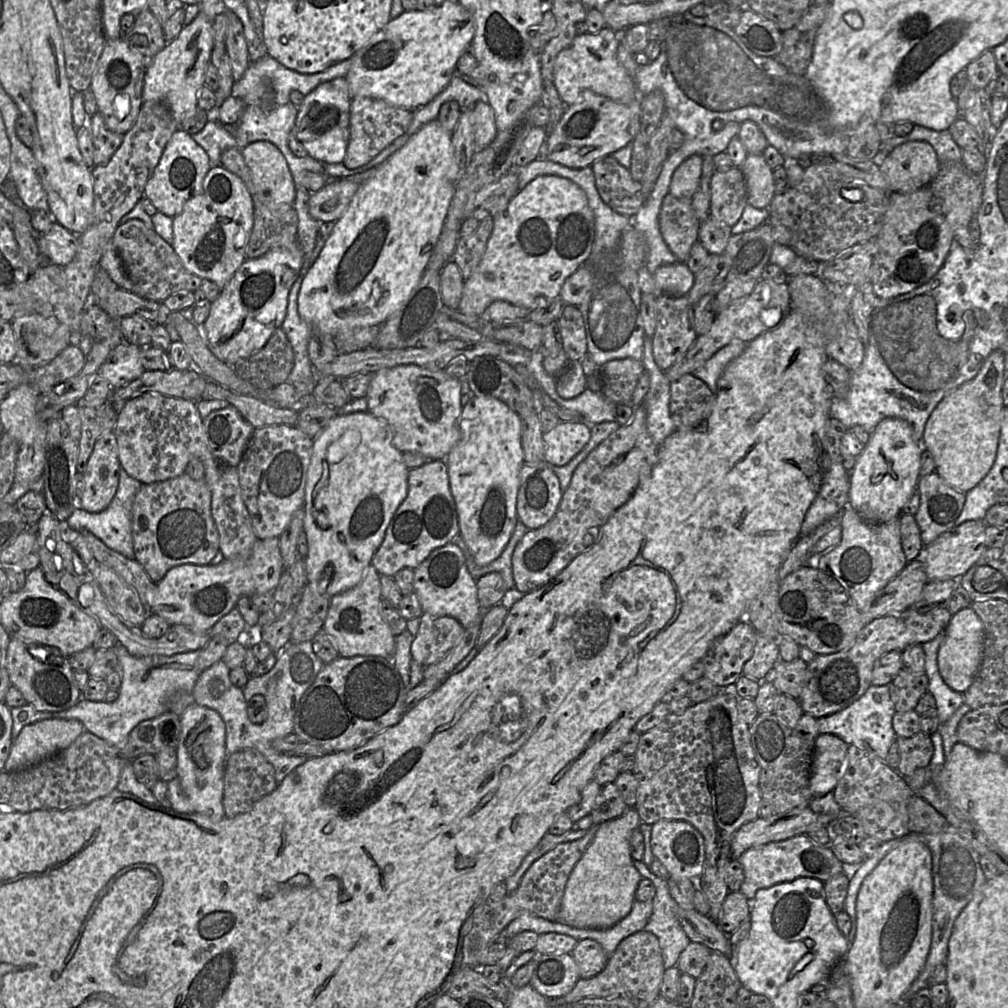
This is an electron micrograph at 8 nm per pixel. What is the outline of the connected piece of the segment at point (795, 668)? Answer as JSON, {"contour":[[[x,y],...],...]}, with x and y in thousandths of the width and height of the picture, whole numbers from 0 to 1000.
{"contour":[[[795,653],[784,657],[773,655],[767,662],[763,674],[773,688],[792,694],[797,685],[801,660]]]}

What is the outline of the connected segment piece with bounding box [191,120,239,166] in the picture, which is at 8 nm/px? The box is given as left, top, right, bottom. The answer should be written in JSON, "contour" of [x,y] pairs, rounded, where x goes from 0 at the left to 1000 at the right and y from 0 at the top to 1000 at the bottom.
{"contour":[[[206,119],[198,131],[189,135],[203,149],[210,165],[218,164],[223,149],[237,146],[229,130],[216,119]]]}

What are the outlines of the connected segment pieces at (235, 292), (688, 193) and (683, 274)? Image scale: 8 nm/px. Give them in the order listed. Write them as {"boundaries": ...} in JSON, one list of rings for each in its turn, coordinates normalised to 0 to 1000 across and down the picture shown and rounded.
{"boundaries":[[[[296,242],[268,248],[259,255],[243,257],[230,276],[209,300],[205,316],[199,322],[210,350],[232,363],[265,340],[284,313],[287,289],[297,274],[302,254]]],[[[686,154],[669,170],[665,182],[665,191],[675,197],[687,197],[696,175],[697,156]]],[[[677,260],[654,264],[648,273],[653,291],[667,294],[682,293],[689,280],[688,271]]]]}

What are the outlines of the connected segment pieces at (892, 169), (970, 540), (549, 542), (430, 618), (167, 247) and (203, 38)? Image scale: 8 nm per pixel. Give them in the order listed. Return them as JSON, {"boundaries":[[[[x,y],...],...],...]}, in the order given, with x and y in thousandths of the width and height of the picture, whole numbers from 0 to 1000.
{"boundaries":[[[[901,140],[889,145],[872,165],[881,182],[881,190],[905,190],[922,184],[932,169],[927,147],[918,140]]],[[[962,516],[937,528],[924,540],[917,542],[911,555],[917,560],[922,576],[951,574],[955,571],[980,545],[978,523],[976,516]]],[[[638,401],[630,404],[626,418],[605,431],[572,462],[549,514],[536,524],[524,526],[514,538],[508,551],[509,573],[513,585],[523,589],[538,582],[573,551],[583,546],[592,537],[596,524],[606,511],[626,494],[637,471],[642,470],[652,459],[654,441],[642,427],[641,412]]],[[[420,608],[408,640],[409,654],[421,663],[435,657],[453,639],[459,624],[449,612]]],[[[130,217],[123,222],[118,222],[110,240],[132,282],[131,291],[146,298],[162,300],[178,289],[191,290],[198,286],[201,276],[186,269],[171,244],[162,238],[153,227],[148,227],[142,219]]],[[[198,12],[188,25],[182,26],[172,41],[165,43],[144,71],[142,101],[159,100],[164,102],[178,127],[196,106],[195,94],[198,87],[203,84],[203,71],[209,62],[212,48],[210,25],[211,21]]]]}

